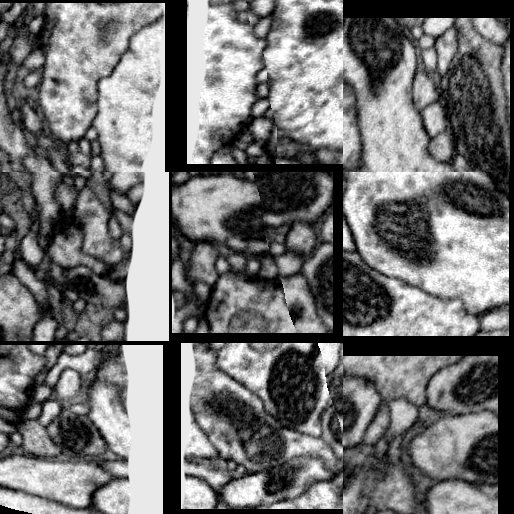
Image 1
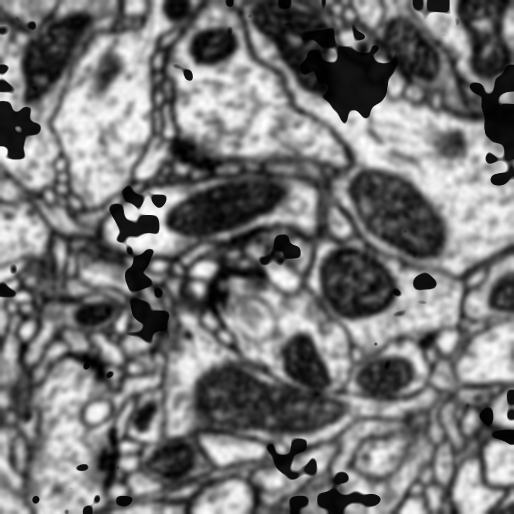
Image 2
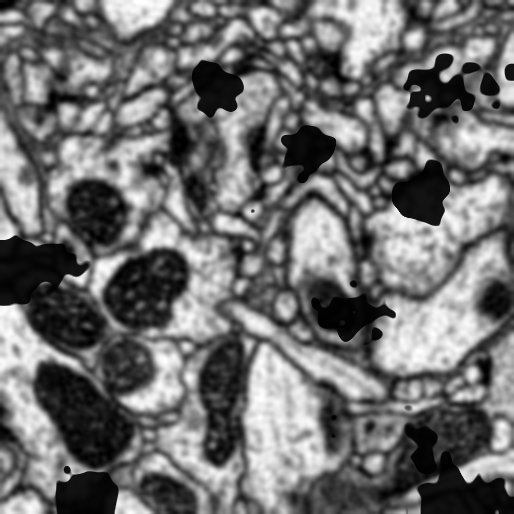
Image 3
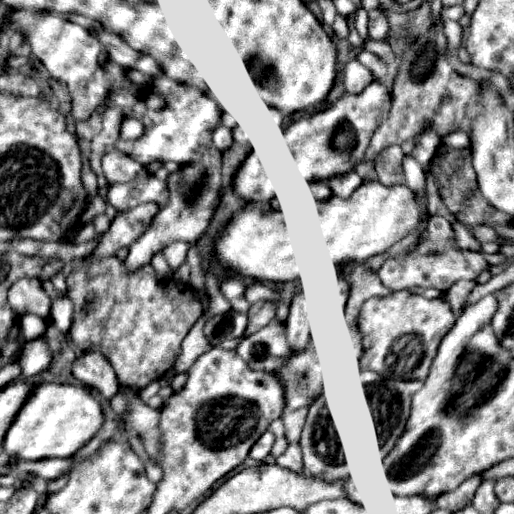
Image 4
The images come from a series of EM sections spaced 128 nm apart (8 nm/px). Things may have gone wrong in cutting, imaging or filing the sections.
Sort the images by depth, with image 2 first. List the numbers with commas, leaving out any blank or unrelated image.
2, 1, 3, 4

